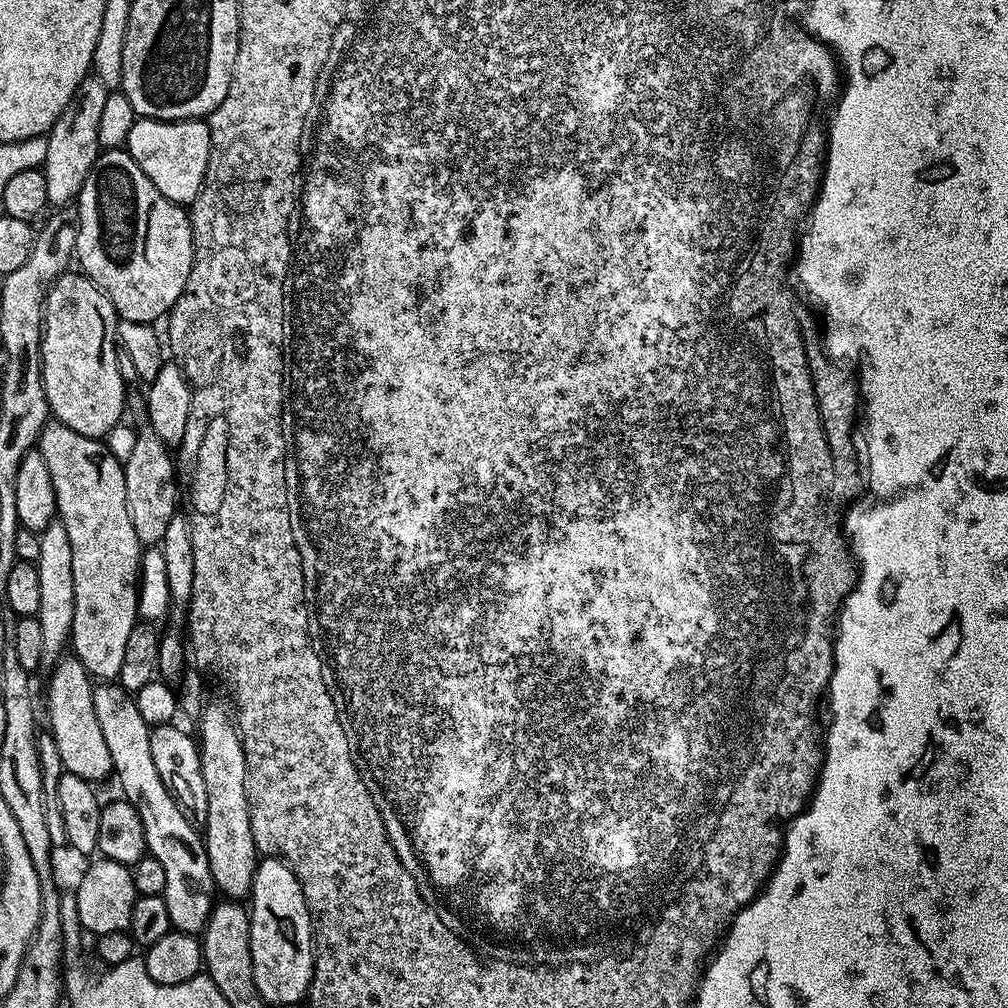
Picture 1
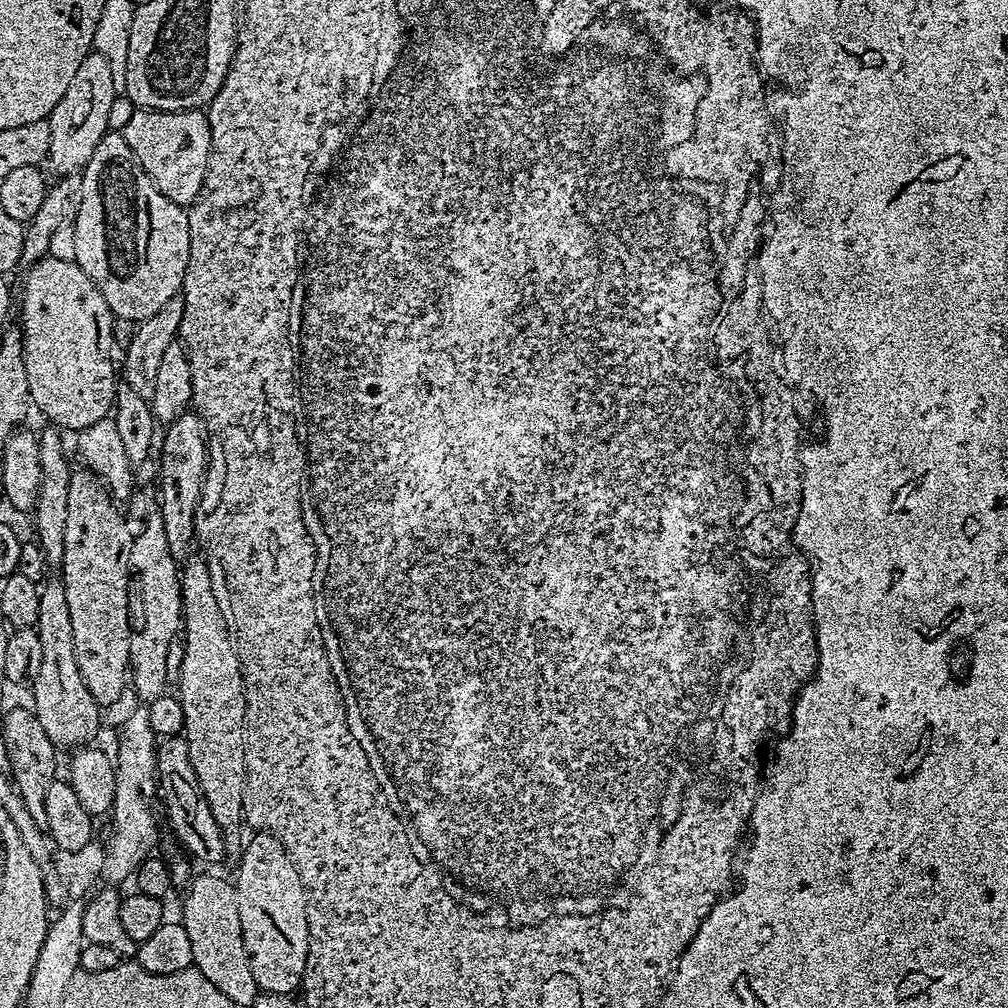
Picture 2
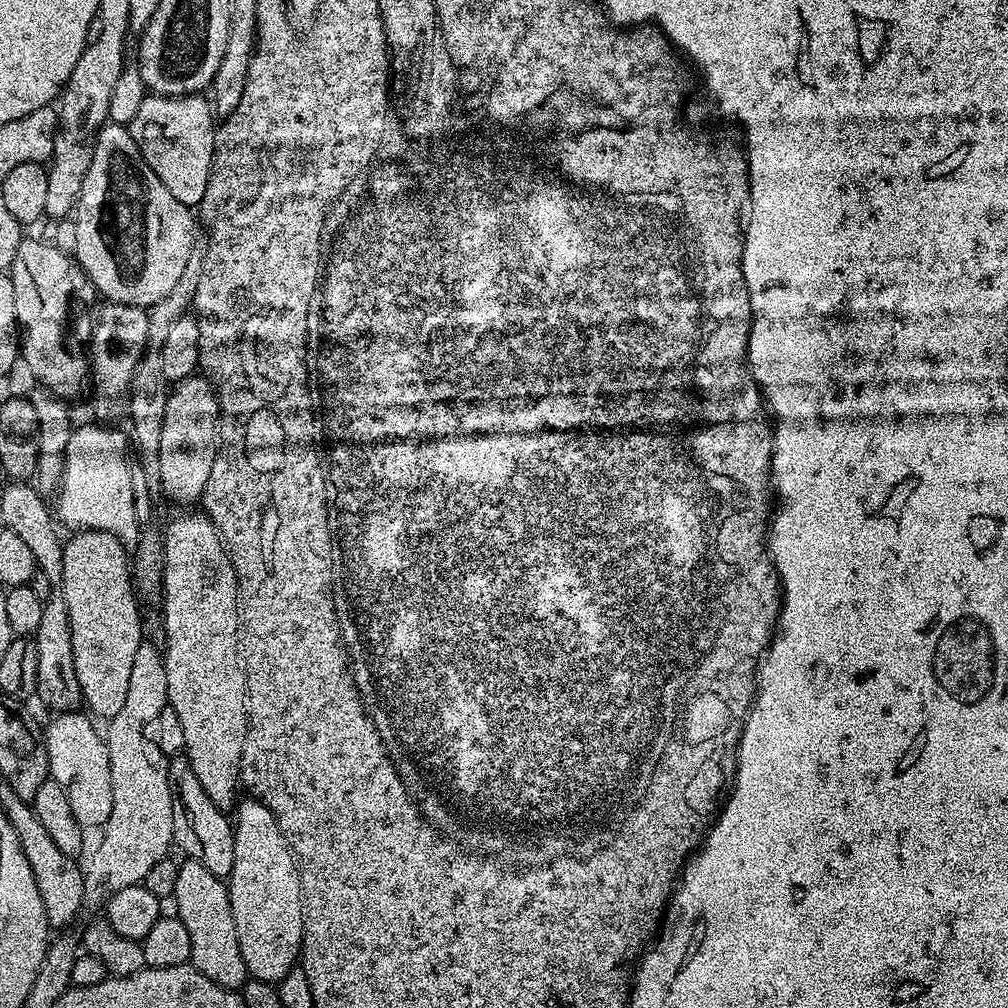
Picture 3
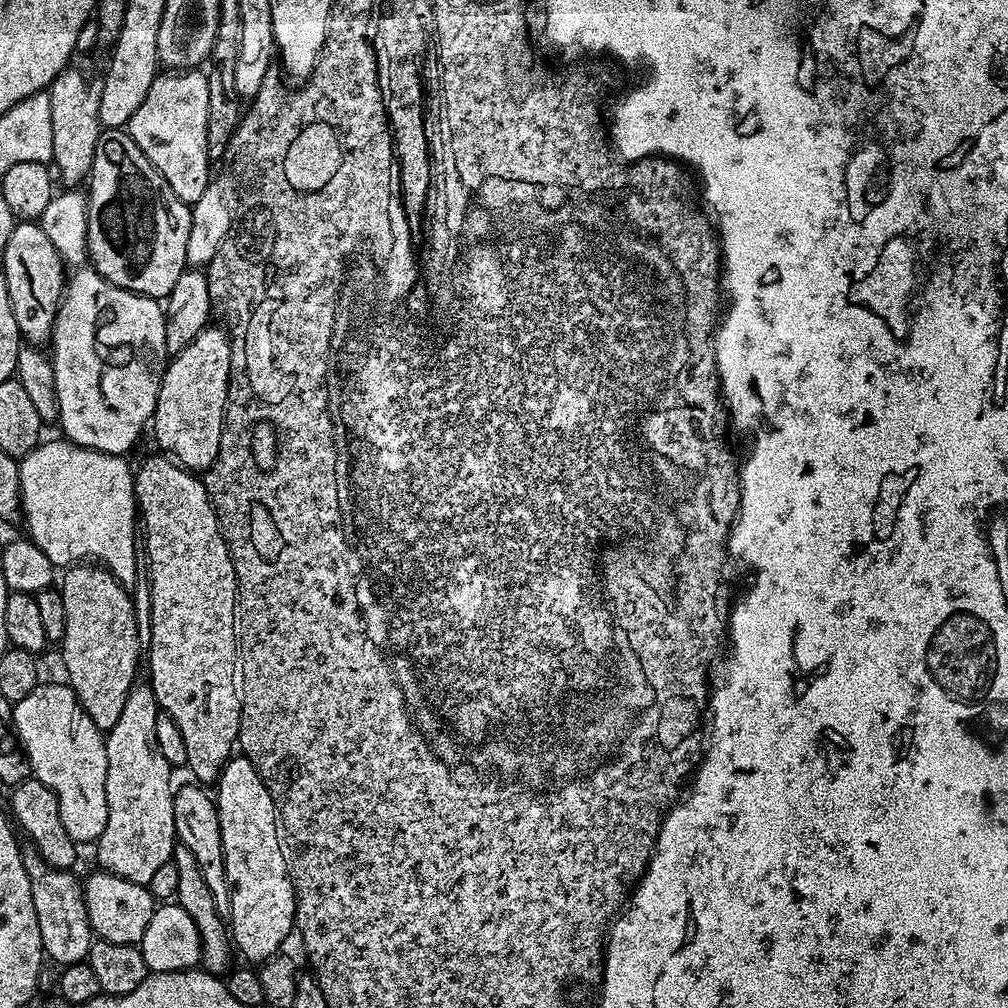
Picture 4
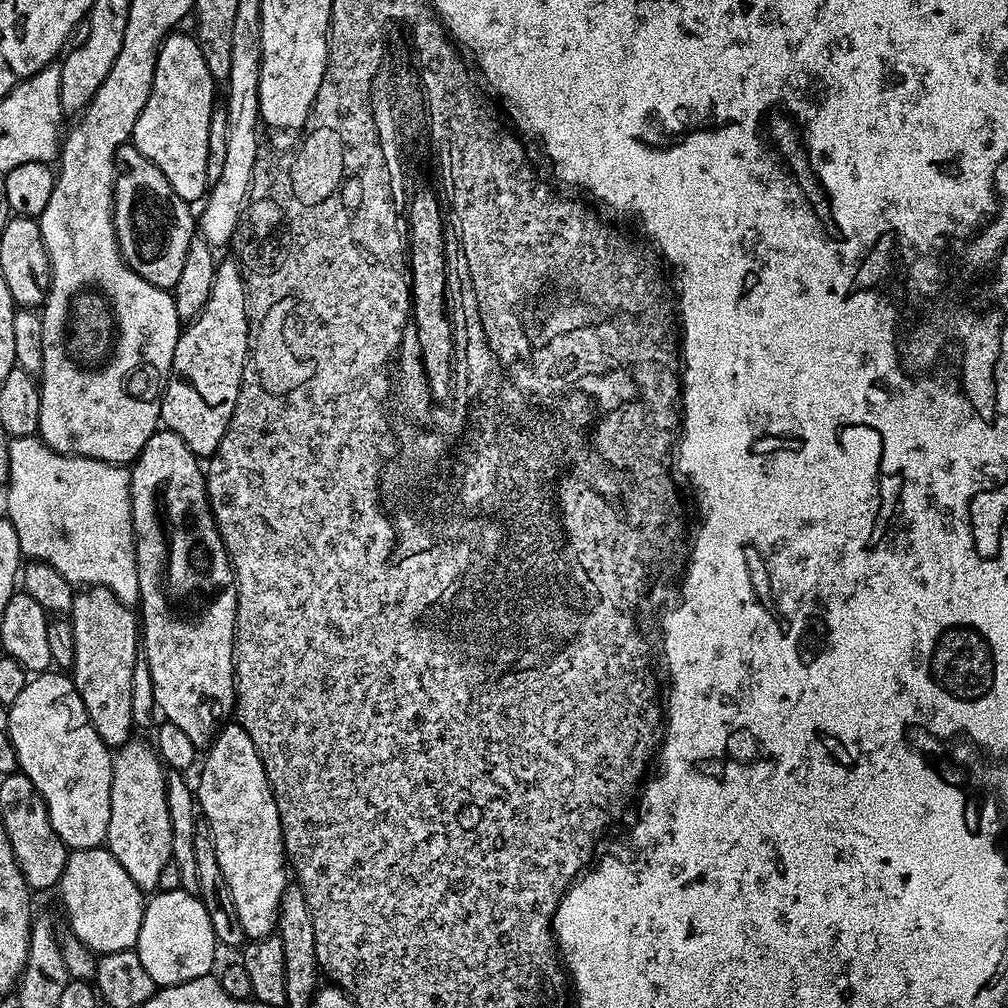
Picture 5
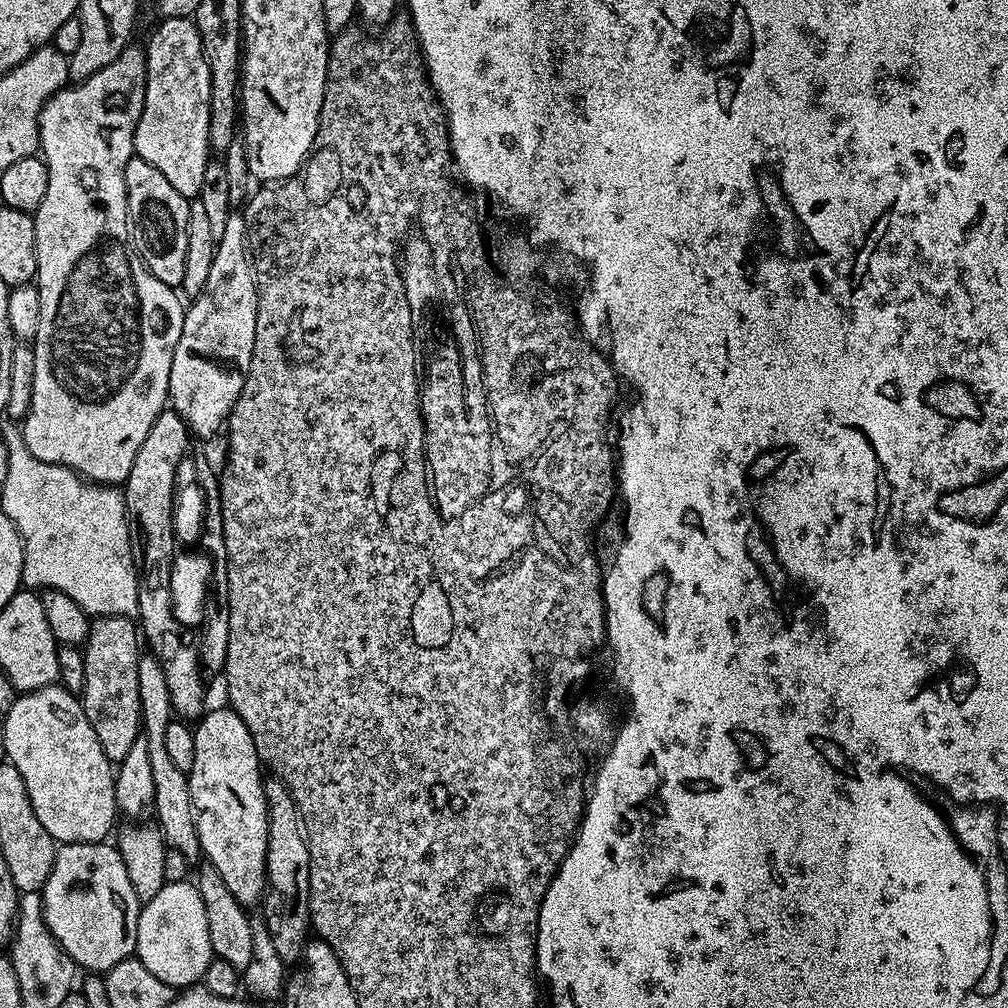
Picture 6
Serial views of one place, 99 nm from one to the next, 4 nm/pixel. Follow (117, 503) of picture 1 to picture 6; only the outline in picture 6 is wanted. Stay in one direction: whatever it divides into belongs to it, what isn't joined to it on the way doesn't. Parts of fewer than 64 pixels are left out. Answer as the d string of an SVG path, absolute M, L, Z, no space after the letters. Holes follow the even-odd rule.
M98 616L91 621L88 629L88 638L82 645L82 651L84 653L84 665L86 666L86 686L82 693L82 703L84 706L84 713L86 718L90 722L90 726L94 726L94 734L98 734L98 742L102 746L102 750L106 754L106 758L109 762L121 762L126 758L126 754L129 753L134 740L138 738L142 733L142 727L140 725L140 699L138 698L138 662L142 655L142 640L138 635L138 624L135 619L127 616Z

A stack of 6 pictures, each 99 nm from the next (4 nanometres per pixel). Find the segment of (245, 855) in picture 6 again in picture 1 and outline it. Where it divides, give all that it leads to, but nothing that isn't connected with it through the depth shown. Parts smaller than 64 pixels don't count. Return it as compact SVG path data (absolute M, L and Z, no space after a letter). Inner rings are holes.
M264 858L256 865L251 900L250 954L258 994L270 1006L301 1003L312 984L314 963L314 925L302 886L283 860Z

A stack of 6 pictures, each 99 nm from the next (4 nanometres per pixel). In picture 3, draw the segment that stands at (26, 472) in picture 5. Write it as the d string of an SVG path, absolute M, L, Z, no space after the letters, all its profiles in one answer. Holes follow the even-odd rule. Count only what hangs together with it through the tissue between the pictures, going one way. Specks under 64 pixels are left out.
M84 424L73 427L70 434L70 446L66 446L64 455L64 469L60 478L60 487L55 489L56 508L54 504L54 516L60 520L68 530L87 530L90 532L105 532L118 538L125 549L135 549L140 541L142 525L134 514L134 493L130 486L130 444L120 432L99 432L92 424Z

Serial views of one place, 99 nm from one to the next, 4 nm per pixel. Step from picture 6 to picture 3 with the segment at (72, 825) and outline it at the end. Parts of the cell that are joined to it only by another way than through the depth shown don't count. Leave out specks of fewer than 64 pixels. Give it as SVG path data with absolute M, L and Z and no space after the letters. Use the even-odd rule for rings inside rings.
M83 711L62 712L51 717L48 729L42 732L44 748L48 752L48 771L51 779L57 780L70 798L70 810L85 830L99 829L110 818L112 787L110 786L110 762L105 737L96 733Z

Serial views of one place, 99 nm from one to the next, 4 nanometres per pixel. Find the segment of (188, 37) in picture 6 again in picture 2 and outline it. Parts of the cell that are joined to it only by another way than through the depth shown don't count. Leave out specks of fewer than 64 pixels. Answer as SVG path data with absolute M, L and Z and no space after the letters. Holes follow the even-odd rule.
M142 108L133 111L130 122L126 122L122 129L122 134L126 138L126 146L134 150L134 158L138 158L154 186L158 186L158 190L166 194L166 198L181 206L190 206L196 201L196 195L202 190L202 182L208 169L208 152L212 148L212 131L208 125L208 117L203 111L159 112Z

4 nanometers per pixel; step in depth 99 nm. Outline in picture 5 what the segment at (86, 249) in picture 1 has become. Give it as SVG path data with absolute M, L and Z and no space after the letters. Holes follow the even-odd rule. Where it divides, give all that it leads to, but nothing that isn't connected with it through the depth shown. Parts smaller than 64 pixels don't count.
M126 143L116 152L116 185L112 188L112 221L116 227L116 241L120 247L120 253L125 262L139 274L146 282L150 282L159 288L167 288L171 290L178 282L178 277L182 275L182 262L186 262L186 250L192 244L194 239L194 212L191 212L189 201L178 198L178 194L174 194L174 190L170 186L170 182L166 182L166 178L162 174L162 170L158 170L158 166L154 166L154 162L150 162L142 153L136 149L132 143Z

